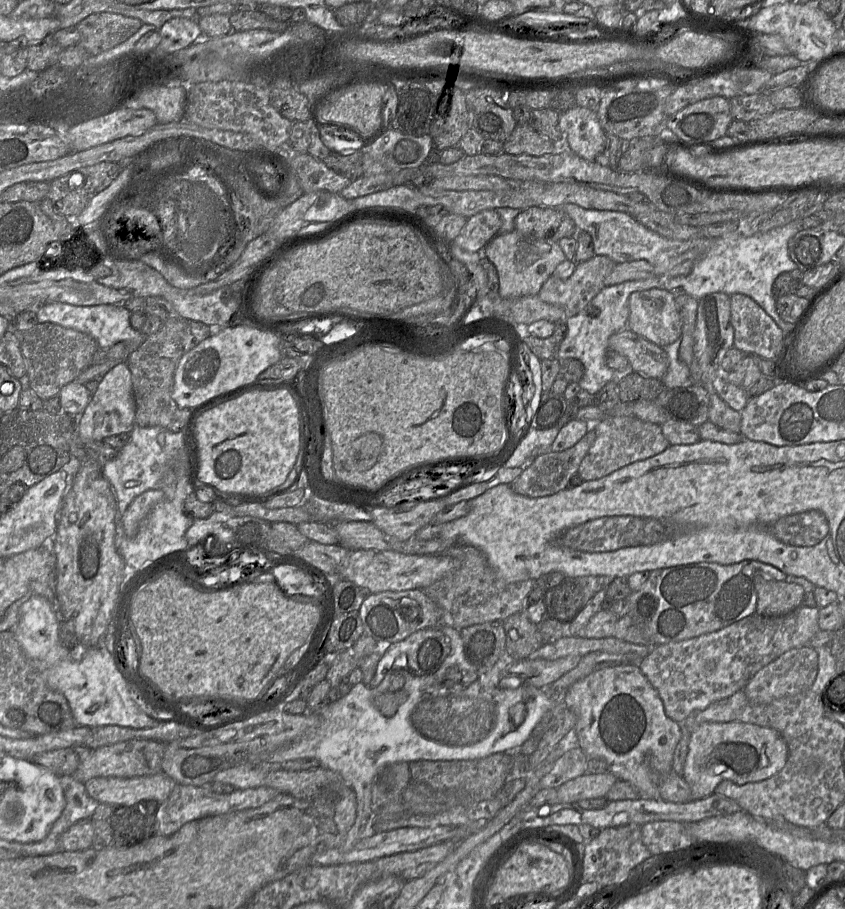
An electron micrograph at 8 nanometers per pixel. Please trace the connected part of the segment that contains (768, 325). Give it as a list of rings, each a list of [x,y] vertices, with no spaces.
[[[743,294],[730,296],[730,322],[734,330],[733,347],[745,354],[763,358],[774,357],[781,345],[783,331],[775,321],[752,298]]]

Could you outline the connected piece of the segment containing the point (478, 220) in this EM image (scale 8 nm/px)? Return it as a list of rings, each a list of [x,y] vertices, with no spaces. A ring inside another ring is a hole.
[[[486,209],[467,218],[455,244],[468,252],[482,252],[486,243],[500,232],[502,222],[496,209]]]

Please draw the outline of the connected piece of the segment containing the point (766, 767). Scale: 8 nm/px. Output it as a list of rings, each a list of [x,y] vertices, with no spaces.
[[[705,722],[691,733],[682,777],[690,787],[691,800],[698,800],[712,795],[723,780],[743,785],[768,779],[782,770],[787,757],[787,743],[775,729],[742,722]]]

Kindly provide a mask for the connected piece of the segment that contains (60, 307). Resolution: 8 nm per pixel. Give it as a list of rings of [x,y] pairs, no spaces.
[[[46,303],[35,311],[38,323],[53,323],[91,336],[99,349],[108,349],[118,342],[132,342],[139,347],[147,337],[131,326],[131,312],[123,305],[102,304],[95,306],[75,306],[67,303]]]

